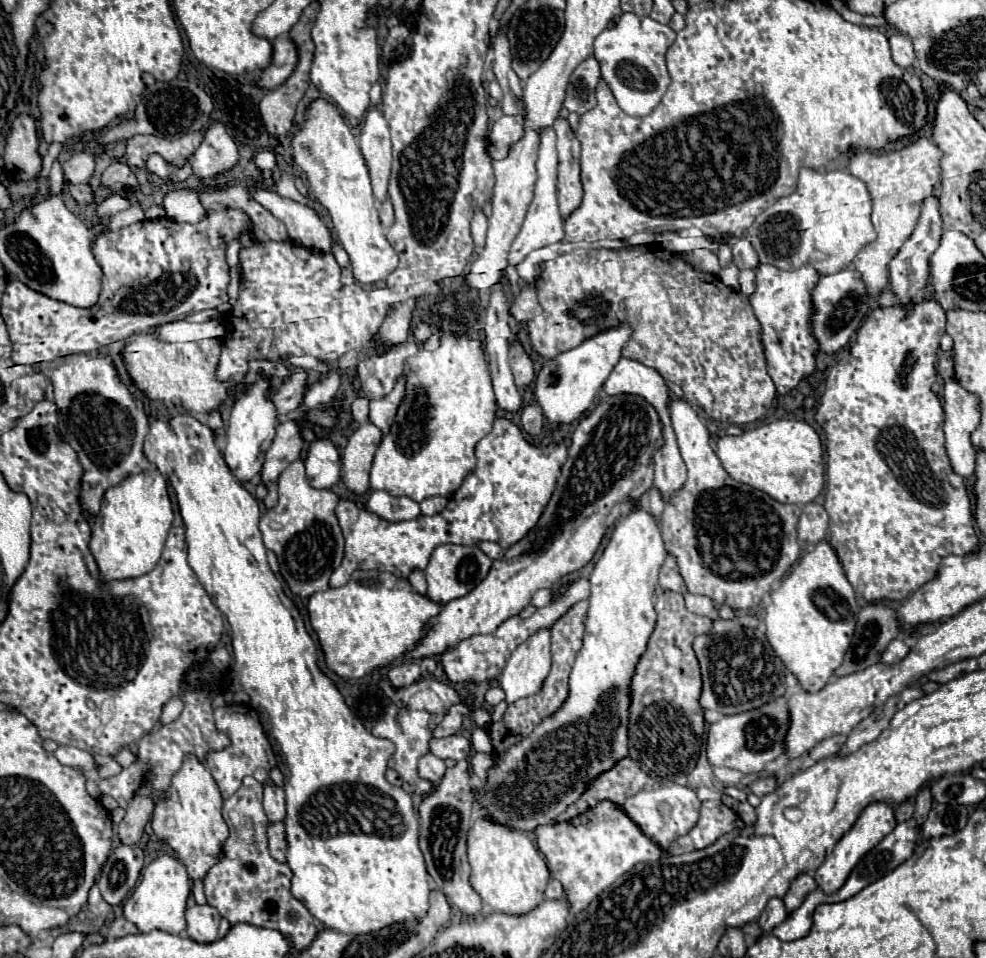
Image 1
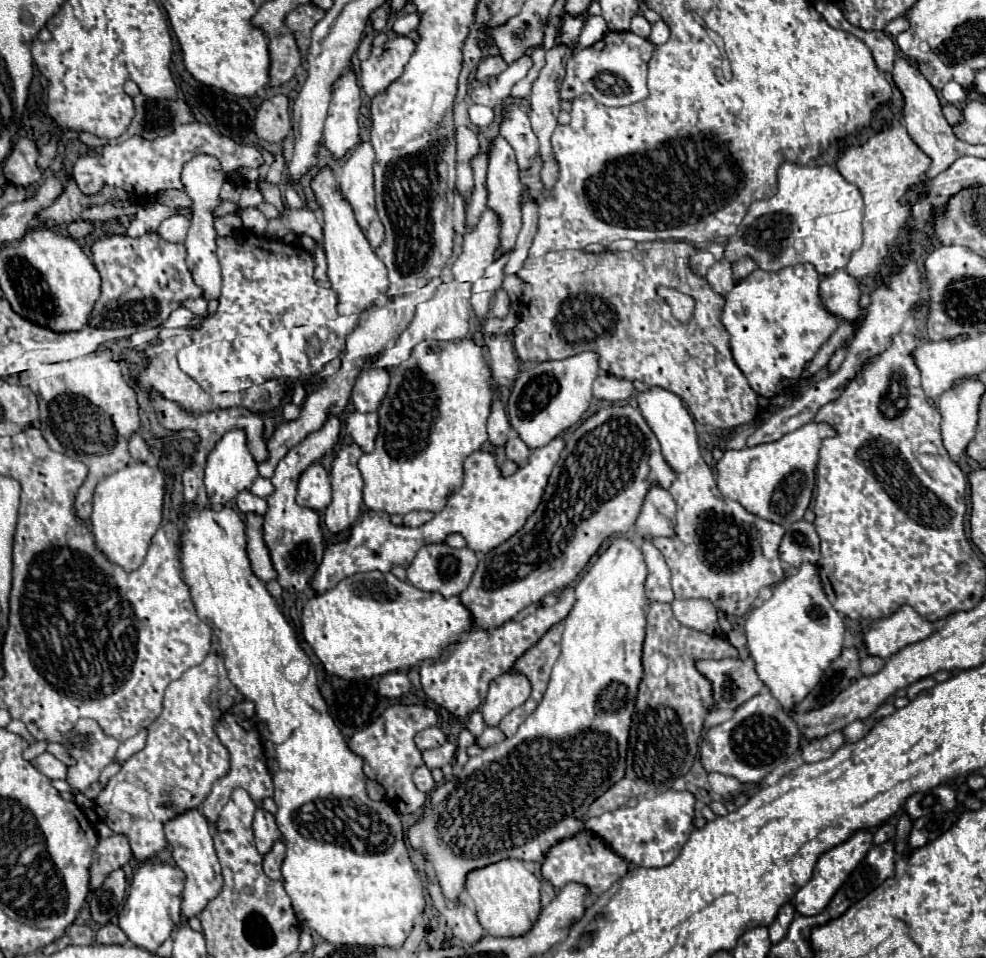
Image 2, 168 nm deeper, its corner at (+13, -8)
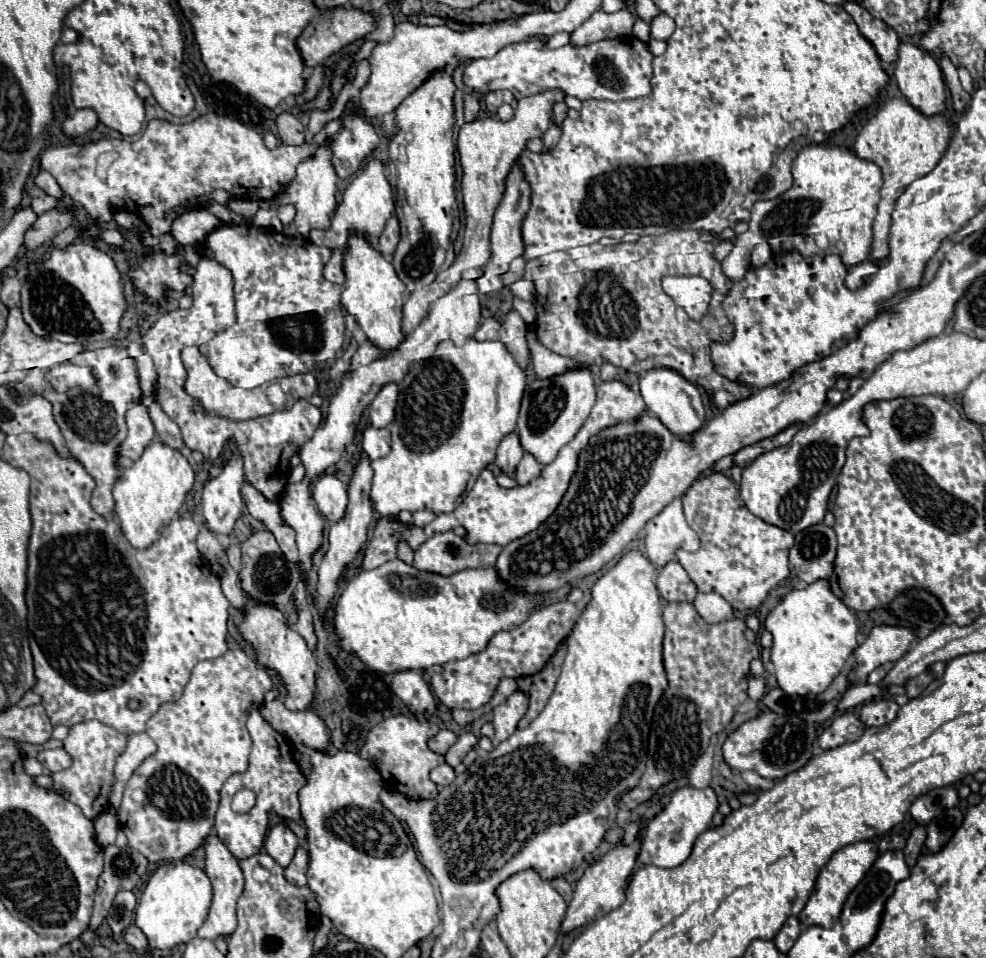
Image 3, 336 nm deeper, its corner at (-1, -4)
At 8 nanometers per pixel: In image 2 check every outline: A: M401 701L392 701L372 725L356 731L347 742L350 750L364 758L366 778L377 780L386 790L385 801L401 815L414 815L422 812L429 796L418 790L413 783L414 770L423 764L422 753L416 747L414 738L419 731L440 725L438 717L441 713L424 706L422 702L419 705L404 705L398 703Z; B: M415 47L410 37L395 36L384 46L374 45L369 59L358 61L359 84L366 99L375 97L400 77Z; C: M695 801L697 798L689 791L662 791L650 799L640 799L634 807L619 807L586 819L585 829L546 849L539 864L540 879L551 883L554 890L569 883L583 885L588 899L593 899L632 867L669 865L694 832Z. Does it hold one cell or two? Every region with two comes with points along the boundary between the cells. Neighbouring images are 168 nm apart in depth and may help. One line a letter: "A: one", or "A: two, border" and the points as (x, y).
A: one
B: one
C: two, border (585, 828), (587, 827), (595, 832), (632, 866)

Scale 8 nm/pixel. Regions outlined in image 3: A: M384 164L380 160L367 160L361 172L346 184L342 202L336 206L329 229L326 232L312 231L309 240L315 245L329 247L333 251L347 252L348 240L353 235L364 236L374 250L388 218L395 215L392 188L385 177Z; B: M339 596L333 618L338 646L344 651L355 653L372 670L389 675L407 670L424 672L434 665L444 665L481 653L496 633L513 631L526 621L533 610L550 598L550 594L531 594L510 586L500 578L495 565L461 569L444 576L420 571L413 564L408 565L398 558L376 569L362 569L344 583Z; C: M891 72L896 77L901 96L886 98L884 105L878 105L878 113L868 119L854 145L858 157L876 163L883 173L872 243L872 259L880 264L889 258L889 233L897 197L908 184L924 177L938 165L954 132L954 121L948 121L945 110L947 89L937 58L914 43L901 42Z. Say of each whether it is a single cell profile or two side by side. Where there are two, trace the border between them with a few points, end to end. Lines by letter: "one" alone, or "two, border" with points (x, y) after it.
A: one
B: one
C: two, border (901, 96), (916, 108), (929, 115), (938, 112), (946, 113)

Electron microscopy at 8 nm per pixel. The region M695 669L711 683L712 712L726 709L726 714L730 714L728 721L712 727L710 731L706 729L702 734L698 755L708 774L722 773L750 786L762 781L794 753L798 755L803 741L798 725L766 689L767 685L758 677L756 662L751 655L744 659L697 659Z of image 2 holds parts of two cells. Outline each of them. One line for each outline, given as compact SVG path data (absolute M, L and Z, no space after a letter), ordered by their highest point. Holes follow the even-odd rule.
M748 655L747 657L726 657L722 659L697 659L695 660L695 669L706 677L711 683L712 712L716 709L726 709L726 714L733 713L739 709L746 701L757 697L767 685L758 677L756 662Z
M767 689L746 701L728 717L728 721L712 727L710 731L706 729L702 734L698 755L708 774L722 773L750 786L751 783L762 781L770 771L774 771L794 753L798 755L801 750L803 740L798 725Z

